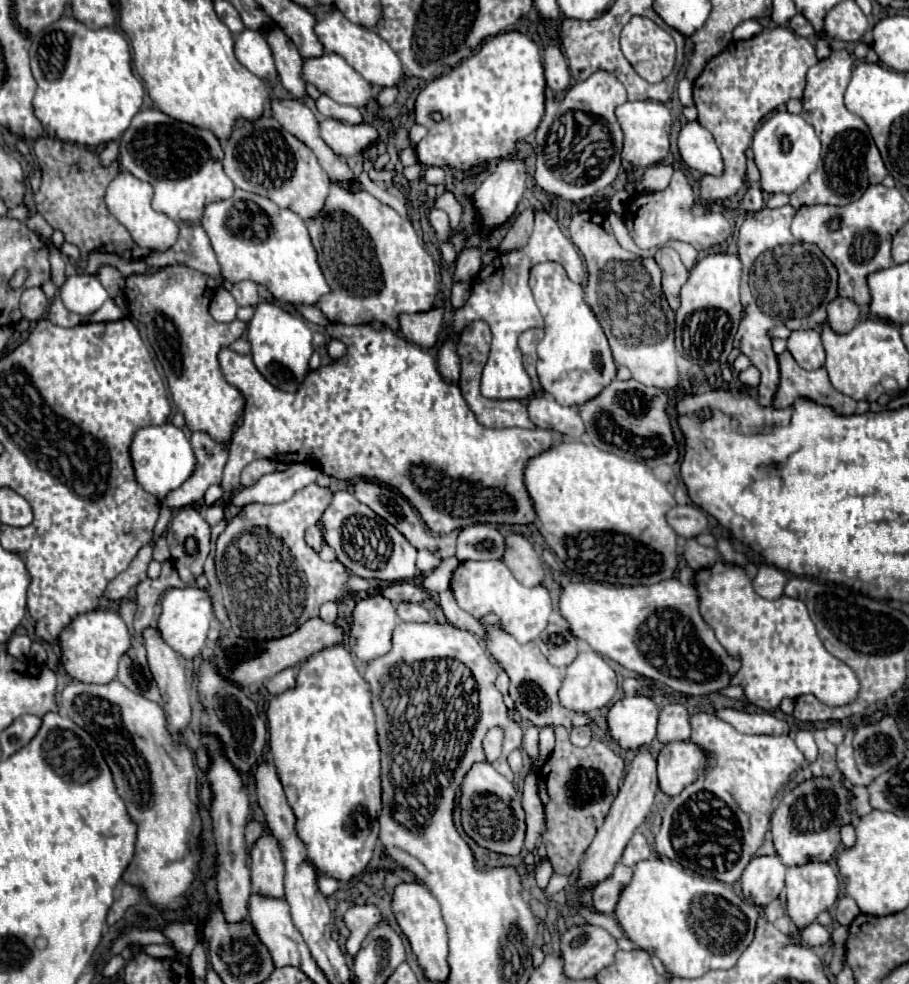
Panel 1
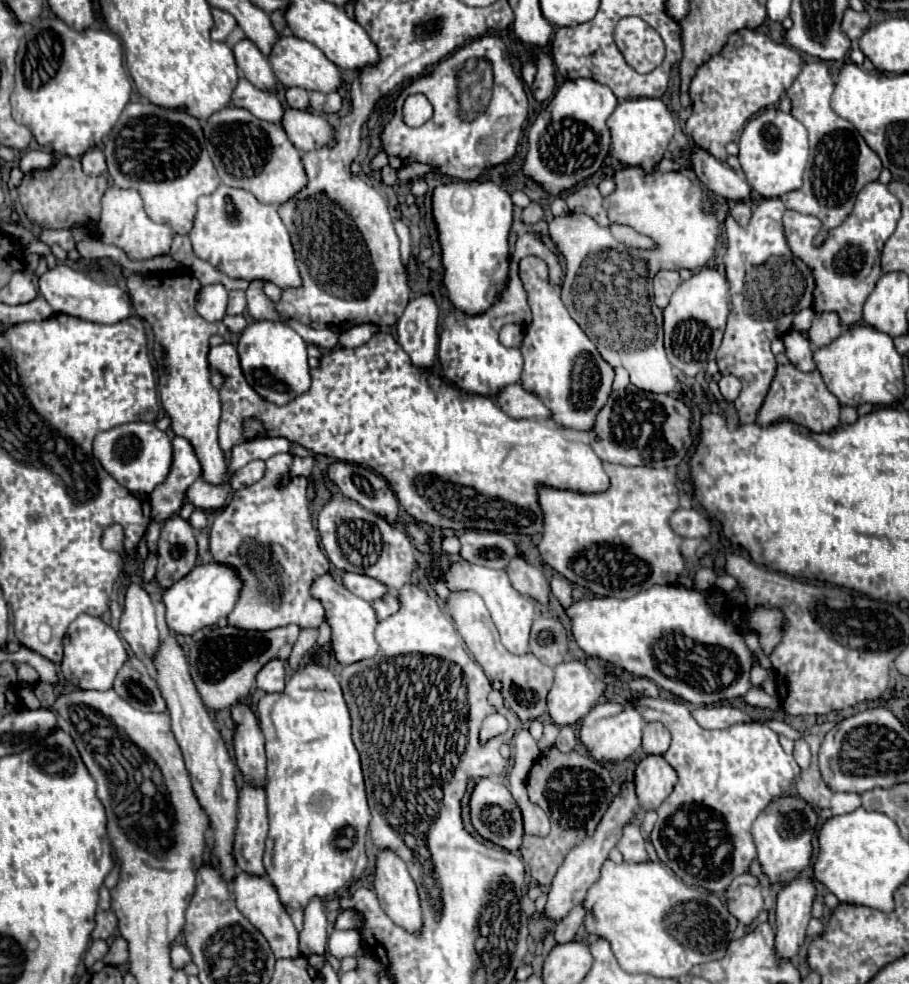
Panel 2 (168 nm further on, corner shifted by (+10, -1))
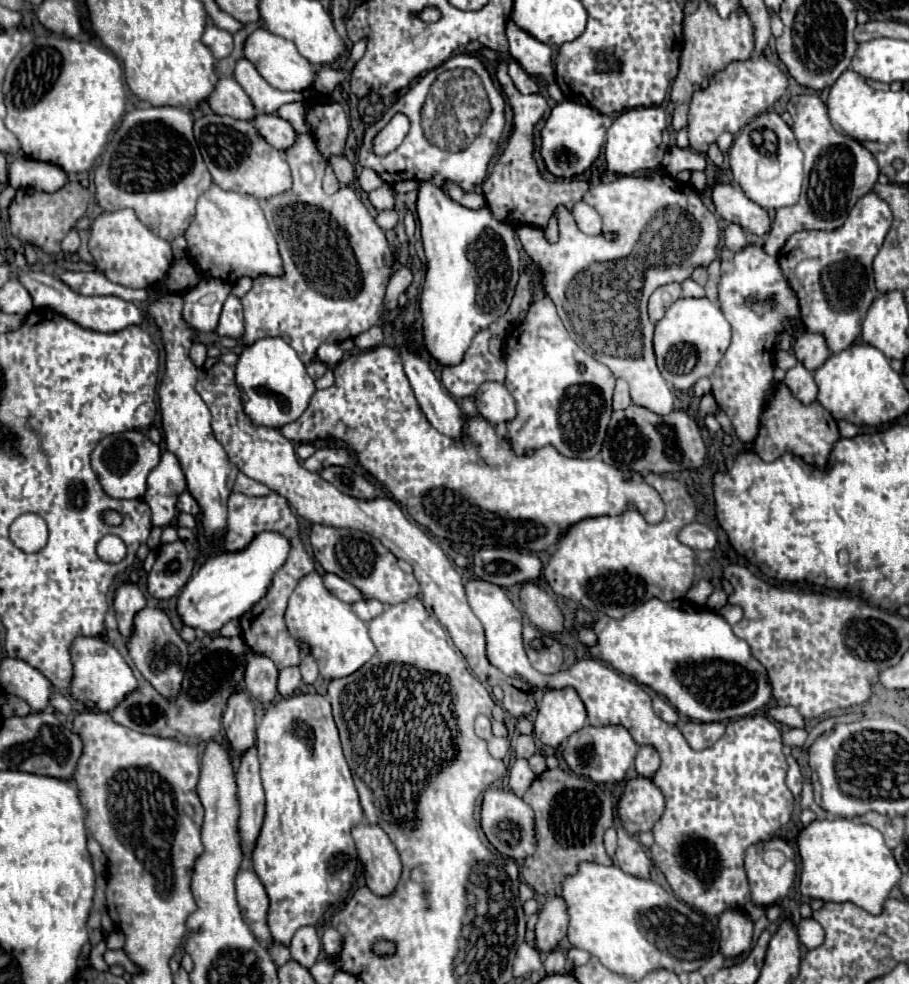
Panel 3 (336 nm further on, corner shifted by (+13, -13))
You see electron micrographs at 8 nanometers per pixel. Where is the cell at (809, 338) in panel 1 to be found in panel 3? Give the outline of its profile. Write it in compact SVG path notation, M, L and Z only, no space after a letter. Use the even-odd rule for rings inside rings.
M797 362L791 370L787 370L787 376L783 380L793 396L801 400L803 404L809 404L817 398L817 386L813 380L813 372L809 372L801 362Z

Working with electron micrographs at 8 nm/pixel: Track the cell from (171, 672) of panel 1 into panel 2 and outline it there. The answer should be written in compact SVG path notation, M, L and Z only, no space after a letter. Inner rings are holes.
M130 584L126 590L124 610L120 616L120 634L136 656L154 658L154 652L160 644L154 604L146 590L138 584Z

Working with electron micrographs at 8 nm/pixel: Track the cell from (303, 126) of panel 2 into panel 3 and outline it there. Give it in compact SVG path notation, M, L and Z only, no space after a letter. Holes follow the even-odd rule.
M259 114L255 116L253 124L261 132L261 136L281 152L285 152L287 148L291 148L291 144L295 144L297 138L295 128L291 126L291 122L283 120L277 114Z

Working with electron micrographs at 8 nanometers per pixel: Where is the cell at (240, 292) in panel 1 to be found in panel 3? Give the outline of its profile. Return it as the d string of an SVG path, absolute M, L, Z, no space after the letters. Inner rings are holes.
M229 296L225 300L223 312L219 318L219 326L217 326L217 334L219 336L231 336L231 338L243 336L243 308L241 308L239 298Z

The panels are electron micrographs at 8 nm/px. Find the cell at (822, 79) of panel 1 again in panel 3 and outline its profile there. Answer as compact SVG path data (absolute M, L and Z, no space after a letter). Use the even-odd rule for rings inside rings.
M799 94L787 104L787 112L793 118L793 132L801 150L805 152L805 178L801 198L795 206L779 208L775 214L773 228L765 240L765 252L777 256L787 238L797 230L835 230L847 220L855 202L873 190L879 176L877 160L867 148L849 136L841 136L833 130L827 106L819 94Z

